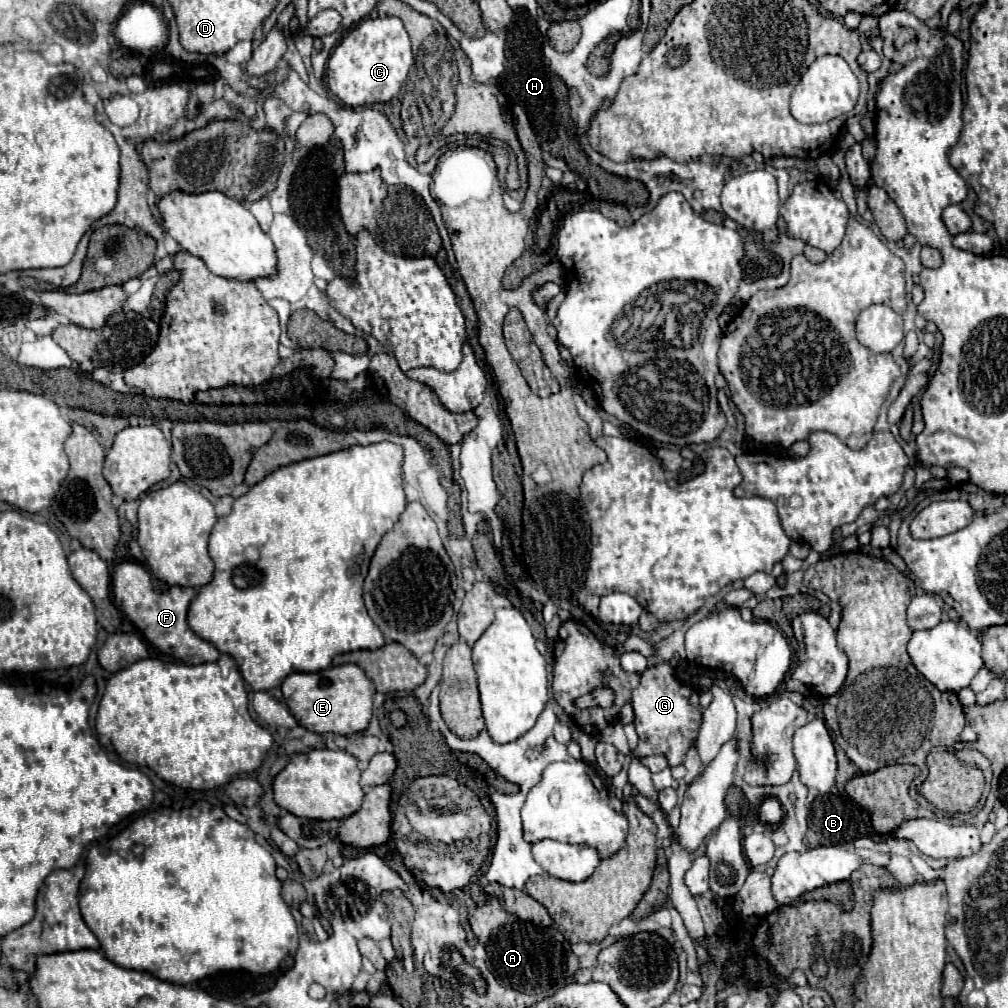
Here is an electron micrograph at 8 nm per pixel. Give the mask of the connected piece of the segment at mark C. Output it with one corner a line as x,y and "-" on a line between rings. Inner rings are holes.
369,18
351,30
351,48
335,48
329,58
327,86
345,106
389,102
401,85
411,84
407,78
414,62
411,38
399,18

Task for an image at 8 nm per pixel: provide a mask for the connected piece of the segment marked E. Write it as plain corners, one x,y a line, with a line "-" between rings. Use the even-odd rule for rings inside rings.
341,664
315,674
293,672
283,680
281,690
295,718
311,732
351,736
369,726
375,686
357,664

